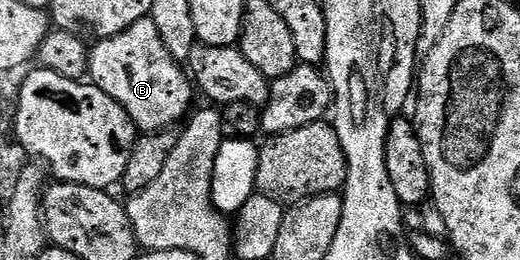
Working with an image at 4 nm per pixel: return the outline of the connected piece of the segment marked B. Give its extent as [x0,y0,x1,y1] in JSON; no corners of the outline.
[89,16,193,133]

